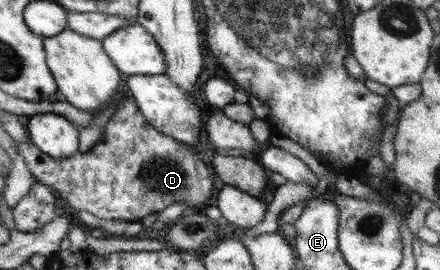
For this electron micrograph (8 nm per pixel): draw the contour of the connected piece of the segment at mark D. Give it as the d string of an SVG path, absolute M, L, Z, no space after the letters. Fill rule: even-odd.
M132 97L117 104L102 137L89 152L55 160L30 141L16 145L36 180L59 192L71 208L87 210L95 218L140 222L145 216L157 214L174 202L189 205L182 216L195 212L202 214L217 193L213 189L209 162L205 163L185 144L154 129Z

